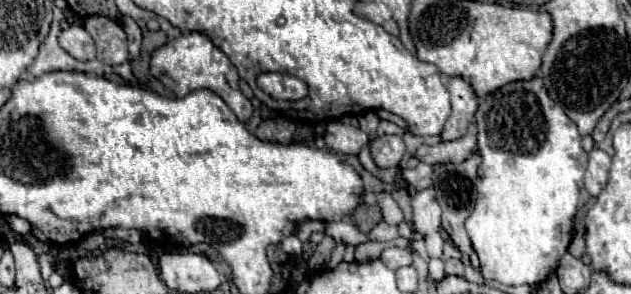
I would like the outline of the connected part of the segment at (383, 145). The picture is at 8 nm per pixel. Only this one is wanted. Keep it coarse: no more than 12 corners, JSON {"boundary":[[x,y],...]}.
{"boundary":[[378,136],[370,144],[378,168],[398,166],[404,156],[400,136]]}

